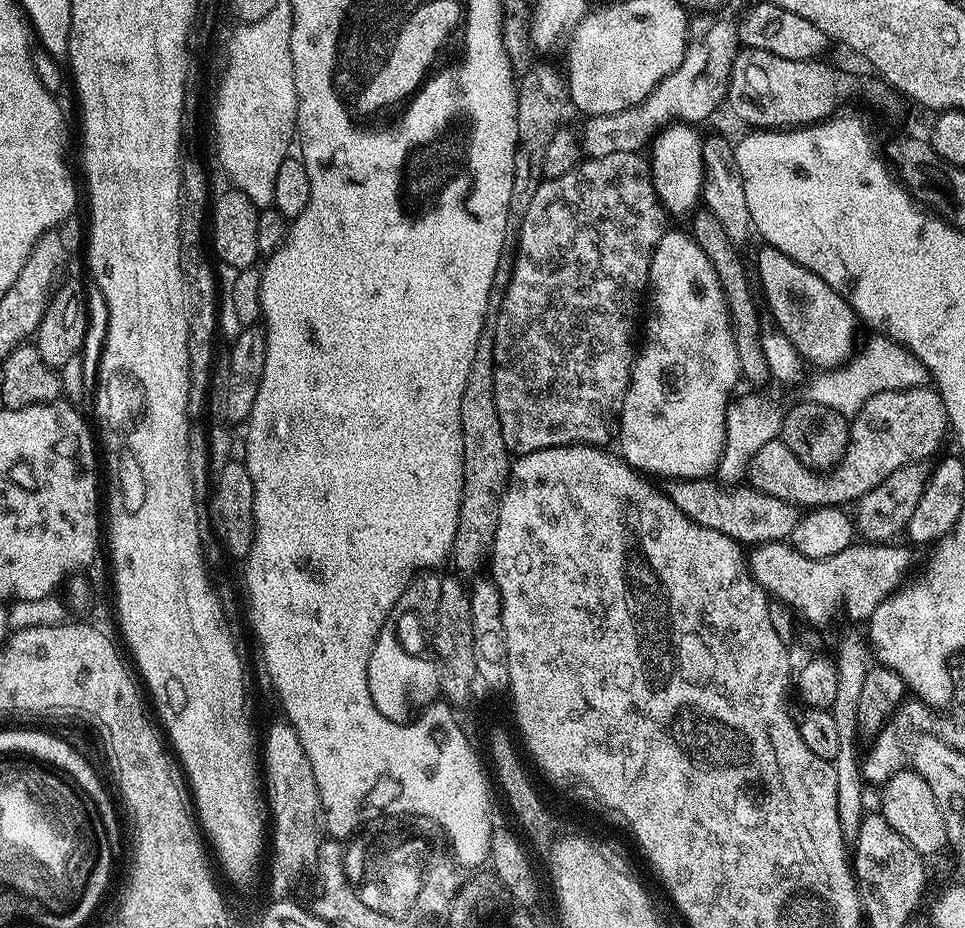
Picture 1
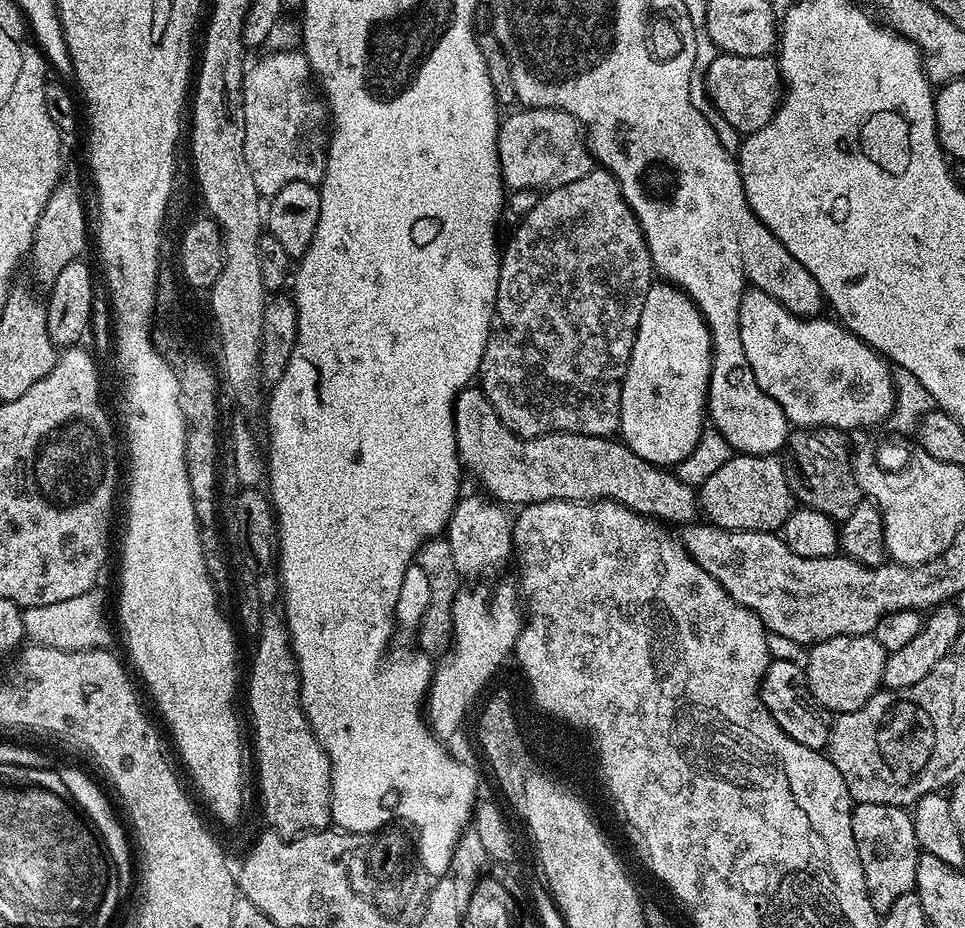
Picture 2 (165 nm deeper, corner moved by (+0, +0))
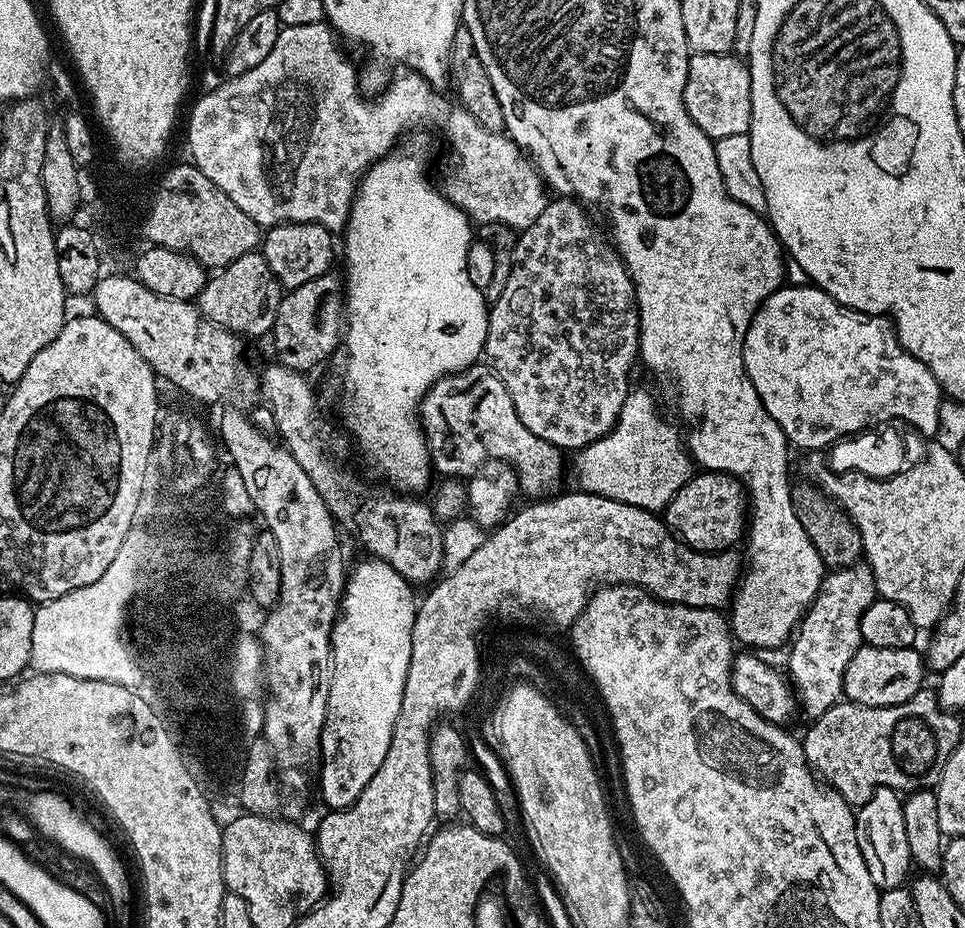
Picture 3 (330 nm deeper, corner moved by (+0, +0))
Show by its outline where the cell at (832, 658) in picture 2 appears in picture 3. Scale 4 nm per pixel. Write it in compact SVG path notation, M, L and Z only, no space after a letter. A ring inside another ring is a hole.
M864 644L850 658L850 666L846 666L844 675L844 696L853 704L870 706L871 708L885 708L898 706L914 694L918 694L924 687L924 672L926 660L923 655L916 653L915 647L910 648L879 648Z

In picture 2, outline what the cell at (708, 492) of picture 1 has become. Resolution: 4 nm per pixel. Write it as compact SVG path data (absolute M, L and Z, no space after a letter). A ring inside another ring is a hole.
M476 386L464 388L457 394L452 417L456 423L456 454L461 465L467 471L469 468L473 478L485 488L483 491L501 505L523 506L547 500L613 500L640 516L647 516L668 526L688 526L697 519L697 489L691 484L682 483L676 477L675 471L638 458L638 454L634 454L619 439L573 432L551 432L545 436L536 436L533 440L526 440L522 436L514 435L504 425L494 406L490 406L486 394Z

